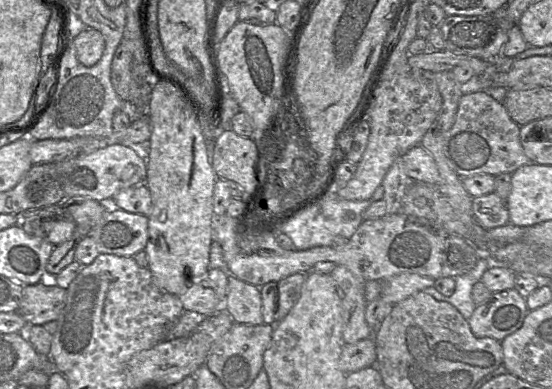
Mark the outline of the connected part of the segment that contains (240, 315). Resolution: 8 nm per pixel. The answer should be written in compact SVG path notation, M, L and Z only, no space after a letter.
M230 275L228 278L226 312L234 320L234 323L262 324L260 288Z

